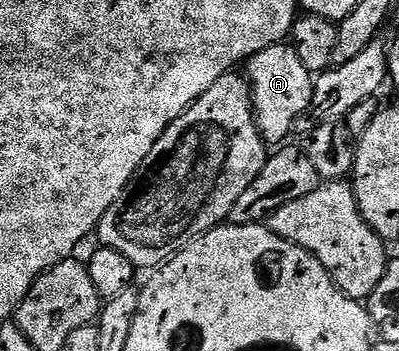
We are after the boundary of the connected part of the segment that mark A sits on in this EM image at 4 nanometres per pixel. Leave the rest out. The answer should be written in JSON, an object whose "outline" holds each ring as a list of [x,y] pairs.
{"outline":[[[291,43],[275,44],[246,61],[246,78],[252,86],[252,110],[256,125],[260,127],[260,135],[264,143],[269,146],[280,146],[285,143],[288,135],[296,132],[296,123],[303,112],[307,112],[312,104],[314,94],[314,74],[304,65],[302,58],[298,58],[295,48]]]}

